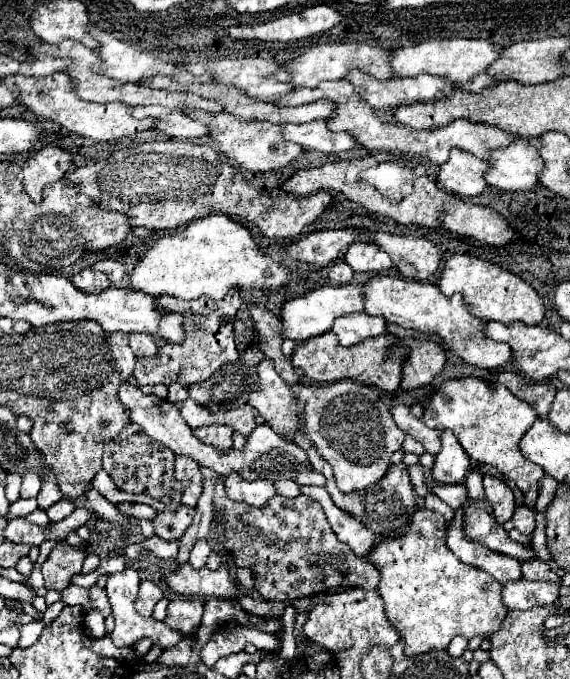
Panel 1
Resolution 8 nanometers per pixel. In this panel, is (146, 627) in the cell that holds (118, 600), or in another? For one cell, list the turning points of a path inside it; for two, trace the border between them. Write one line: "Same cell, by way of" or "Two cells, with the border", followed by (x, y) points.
Same cell, by way of (130, 616)

